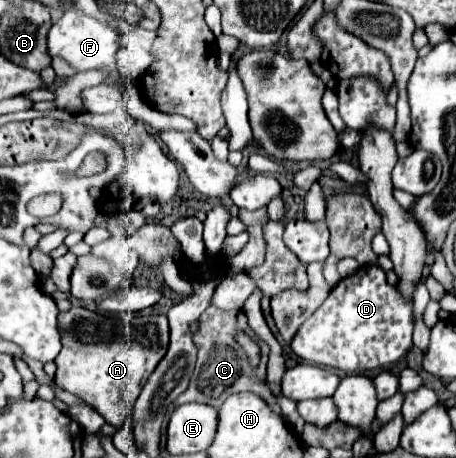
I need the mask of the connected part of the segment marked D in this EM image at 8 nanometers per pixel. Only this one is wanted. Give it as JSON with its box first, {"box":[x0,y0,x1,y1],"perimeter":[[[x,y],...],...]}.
{"box":[290,265,414,375],"perimeter":[[[364,265],[356,275],[342,279],[330,291],[326,301],[298,329],[290,347],[306,363],[320,365],[320,367],[334,367],[344,373],[364,375],[368,371],[376,371],[390,363],[400,361],[406,355],[406,351],[412,347],[412,327],[414,327],[412,303],[404,301],[402,295],[396,291],[396,287],[388,285],[386,275],[378,265]]]}

